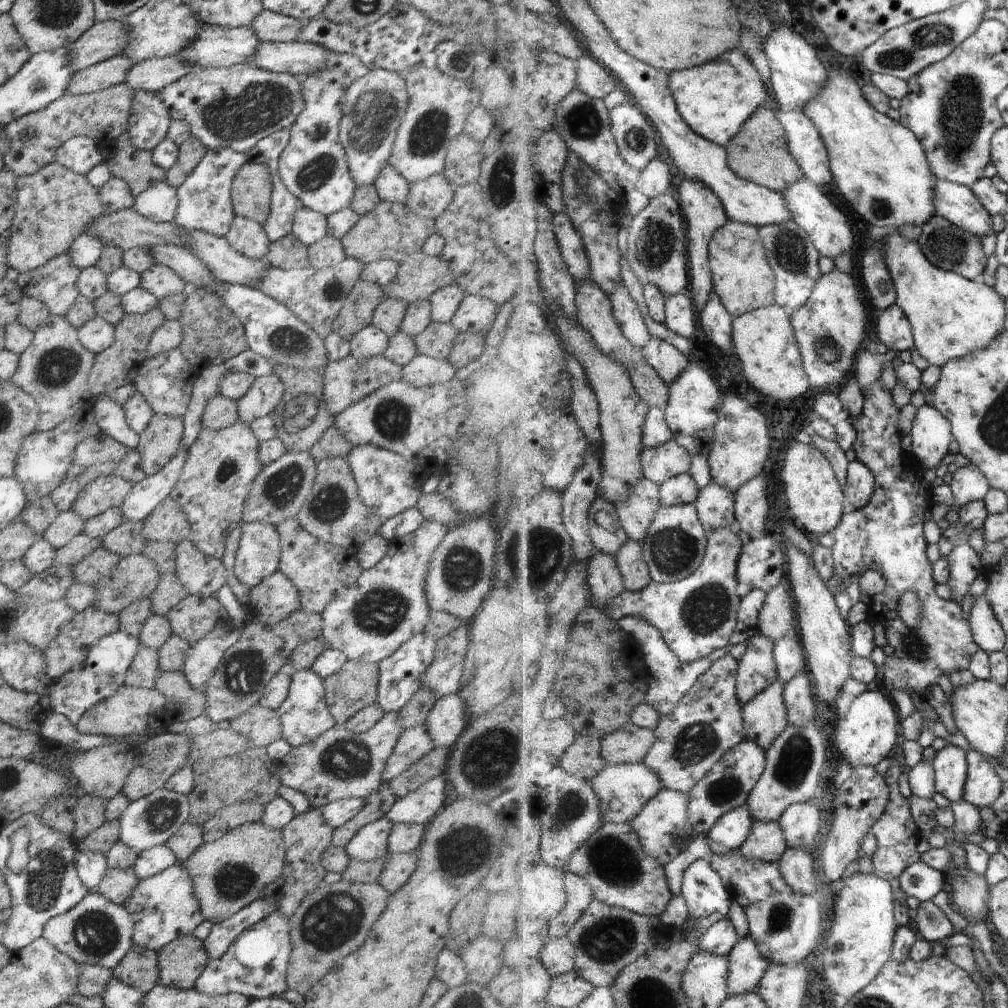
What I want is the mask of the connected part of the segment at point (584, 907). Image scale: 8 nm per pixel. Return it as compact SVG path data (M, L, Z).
M568 871L566 882L569 896L568 904L560 913L560 916L550 920L550 936L569 936L572 928L588 912L592 902L596 899L594 890L592 890L588 881L584 880L583 876Z

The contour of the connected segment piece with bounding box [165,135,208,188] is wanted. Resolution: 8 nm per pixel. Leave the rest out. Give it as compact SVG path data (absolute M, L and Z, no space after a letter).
M191 135L188 140L179 145L179 156L176 164L166 171L165 181L176 188L182 186L186 178L190 176L190 173L202 160L207 150L206 146L198 138Z

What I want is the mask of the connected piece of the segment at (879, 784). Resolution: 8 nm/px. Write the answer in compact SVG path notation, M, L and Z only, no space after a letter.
M860 766L854 769L852 776L839 788L836 803L836 812L831 831L824 842L821 851L819 869L824 882L834 882L834 890L844 890L844 874L848 866L858 860L862 842L868 832L886 812L890 802L890 785L885 776L880 776L872 766Z

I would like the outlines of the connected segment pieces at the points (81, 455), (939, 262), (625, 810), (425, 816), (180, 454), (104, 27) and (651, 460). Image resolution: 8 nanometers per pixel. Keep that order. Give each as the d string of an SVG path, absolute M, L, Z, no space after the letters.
M105 432L90 436L82 440L74 448L74 464L87 467L102 463L104 461L120 462L126 458L126 451L129 448L108 436Z
M935 215L931 222L923 225L923 233L918 240L932 264L944 270L958 272L972 281L979 280L988 266L988 255L984 252L982 238L940 215Z
M616 764L610 765L598 774L592 781L600 800L603 801L604 820L606 823L628 823L636 820L647 804L663 791L664 784L656 769L652 770L648 764Z
M445 776L426 781L414 792L397 799L387 812L387 817L393 823L427 826L433 816L445 806L444 792L446 792Z
M177 450L177 455L154 476L133 483L132 490L120 506L122 520L125 522L144 522L145 518L162 500L169 496L186 462L187 450Z
M120 20L95 21L76 42L71 44L70 70L79 70L94 66L106 59L121 55L130 42L128 28Z
M674 438L658 448L646 447L643 463L645 476L663 485L671 478L690 473L693 456Z

